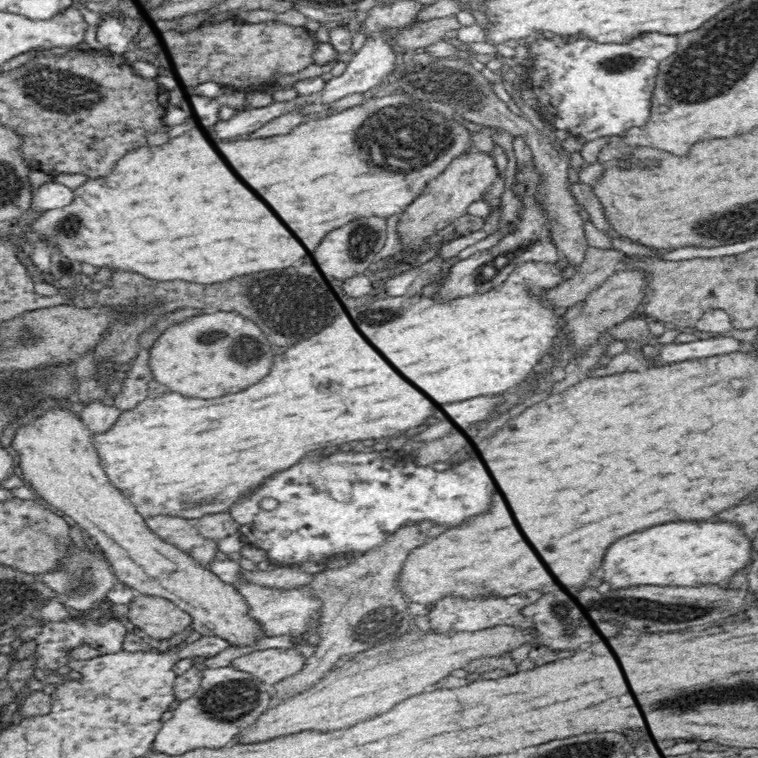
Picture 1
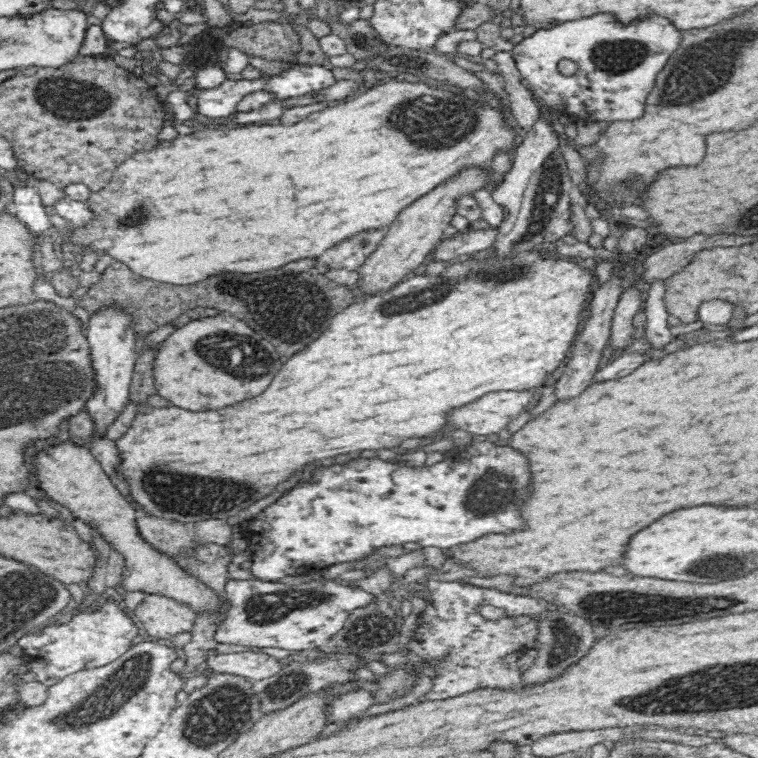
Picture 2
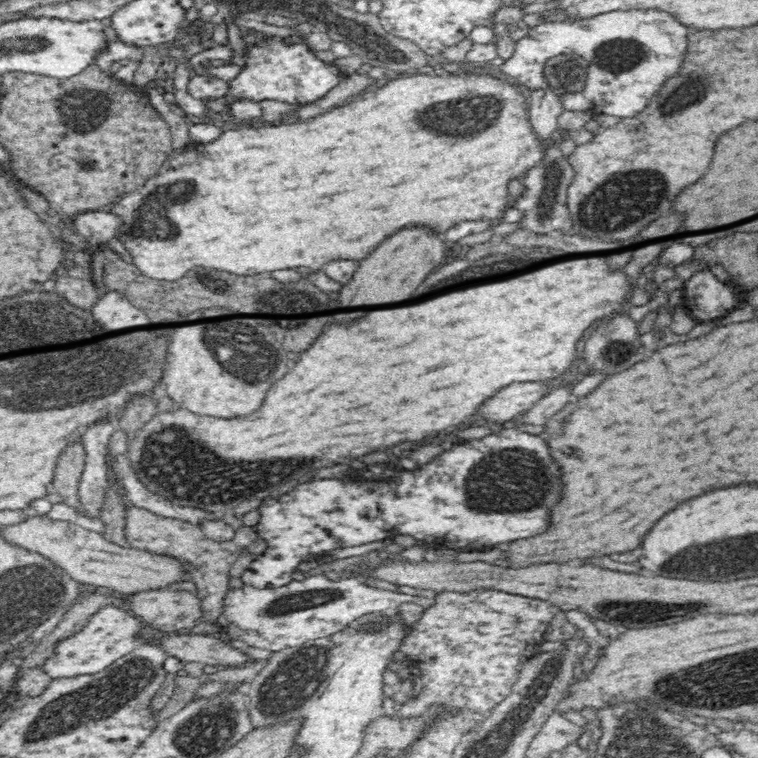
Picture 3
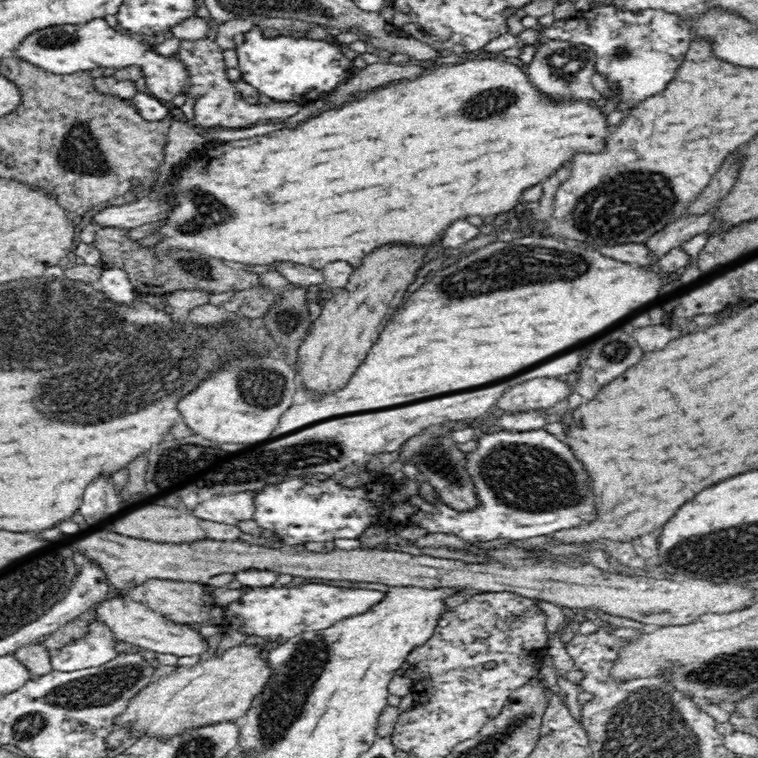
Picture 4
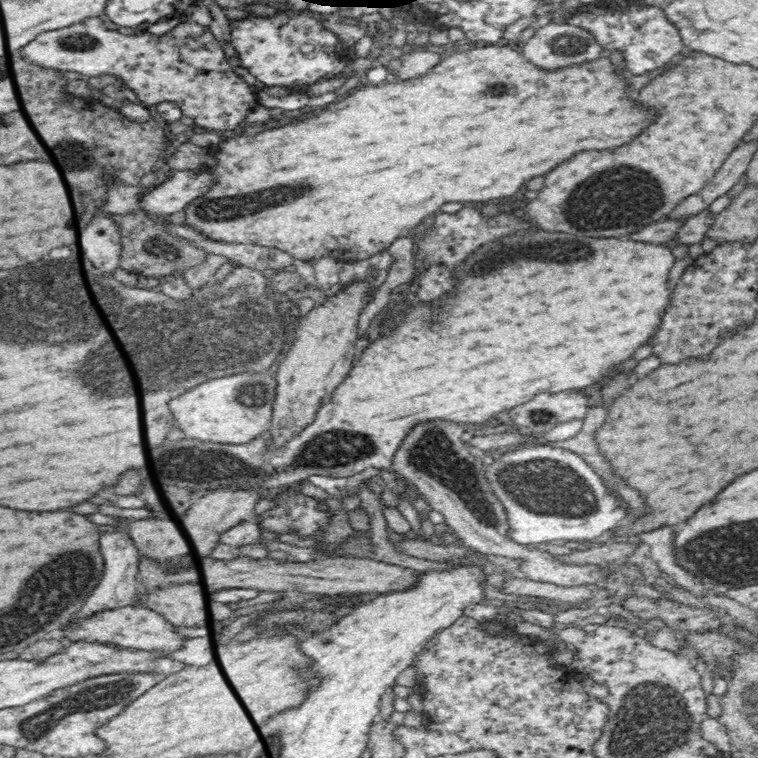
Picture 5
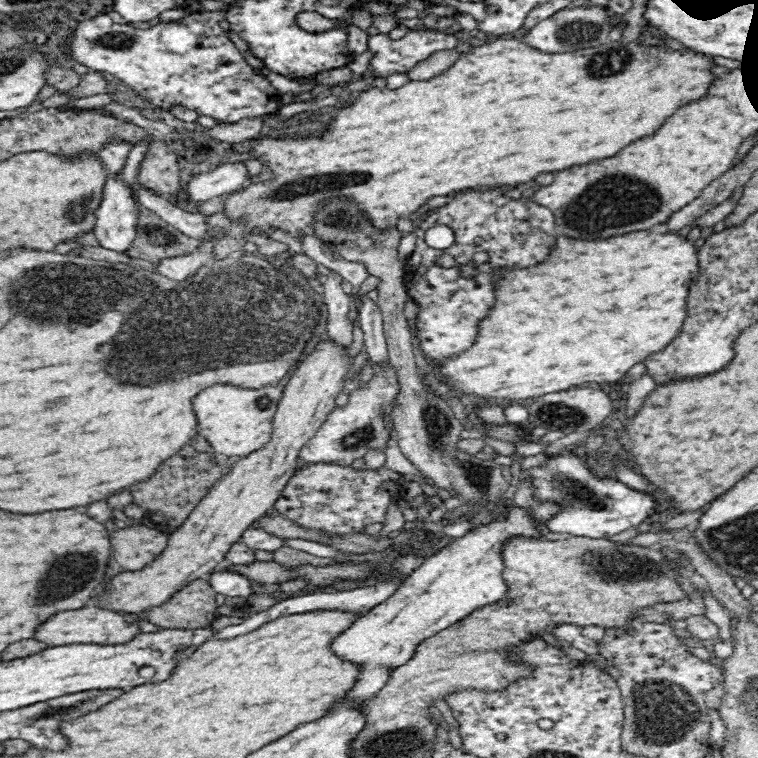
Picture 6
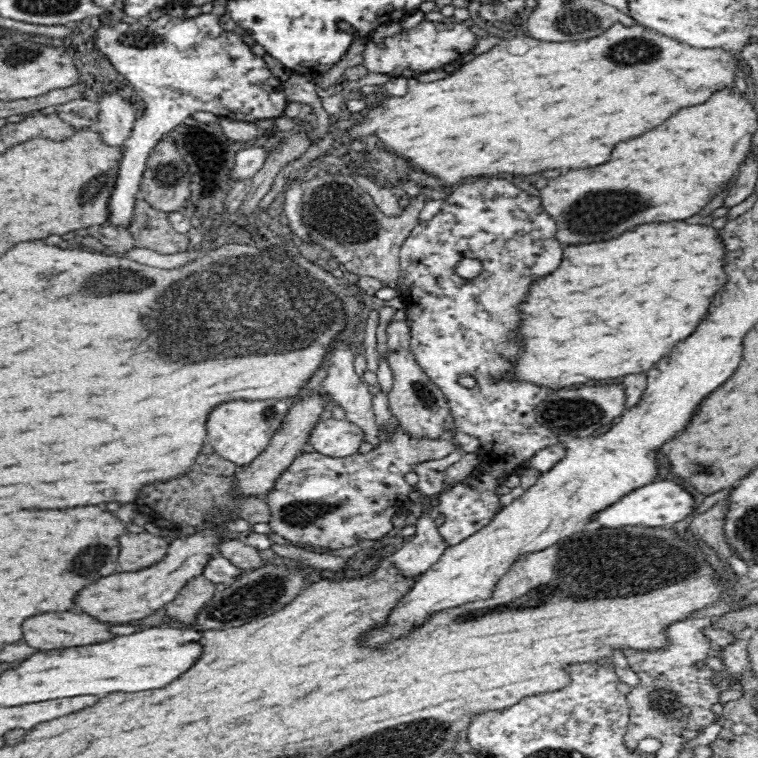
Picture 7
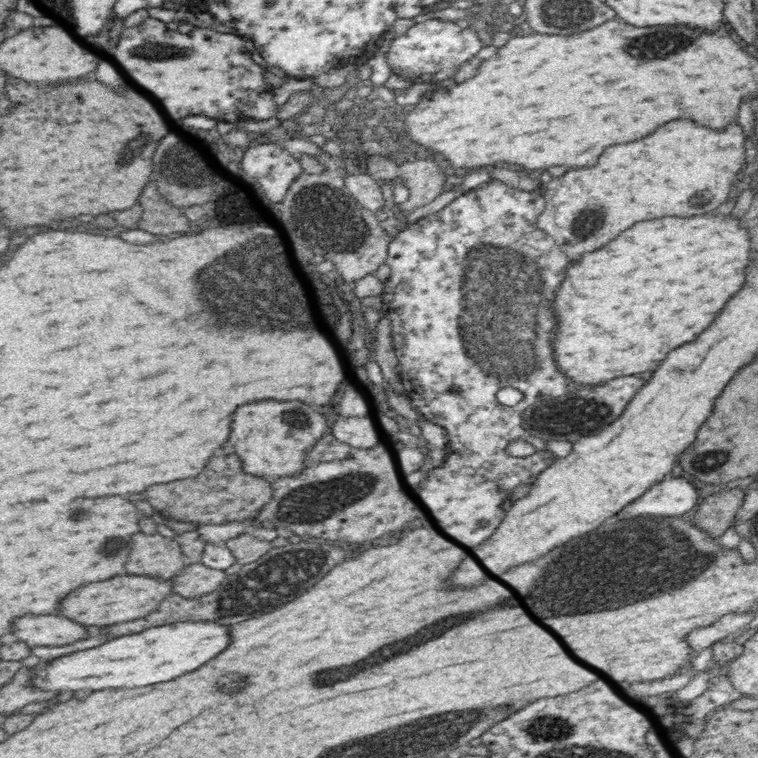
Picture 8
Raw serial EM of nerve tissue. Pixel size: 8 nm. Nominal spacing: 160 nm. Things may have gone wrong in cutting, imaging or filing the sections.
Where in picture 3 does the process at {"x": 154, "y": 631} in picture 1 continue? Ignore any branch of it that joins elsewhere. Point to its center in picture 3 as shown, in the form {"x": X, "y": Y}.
{"x": 168, "y": 610}

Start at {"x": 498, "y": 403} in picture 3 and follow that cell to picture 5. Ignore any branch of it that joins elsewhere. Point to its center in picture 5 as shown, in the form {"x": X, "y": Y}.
{"x": 547, "y": 410}

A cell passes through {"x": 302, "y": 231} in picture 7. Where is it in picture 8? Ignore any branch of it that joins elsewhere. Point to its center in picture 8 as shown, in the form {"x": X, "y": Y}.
{"x": 276, "y": 169}

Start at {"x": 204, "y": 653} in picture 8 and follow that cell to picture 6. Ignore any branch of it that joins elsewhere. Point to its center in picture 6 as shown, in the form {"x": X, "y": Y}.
{"x": 1, "y": 687}

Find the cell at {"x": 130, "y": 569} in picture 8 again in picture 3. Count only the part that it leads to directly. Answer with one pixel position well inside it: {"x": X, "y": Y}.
{"x": 208, "y": 564}

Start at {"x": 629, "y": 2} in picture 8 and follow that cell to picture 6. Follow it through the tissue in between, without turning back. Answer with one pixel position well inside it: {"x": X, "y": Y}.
{"x": 723, "y": 21}

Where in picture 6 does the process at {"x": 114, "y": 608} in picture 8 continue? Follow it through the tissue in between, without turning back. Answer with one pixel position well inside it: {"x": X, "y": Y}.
{"x": 252, "y": 488}

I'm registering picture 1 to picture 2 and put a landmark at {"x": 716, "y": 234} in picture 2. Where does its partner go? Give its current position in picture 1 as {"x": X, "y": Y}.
{"x": 713, "y": 236}

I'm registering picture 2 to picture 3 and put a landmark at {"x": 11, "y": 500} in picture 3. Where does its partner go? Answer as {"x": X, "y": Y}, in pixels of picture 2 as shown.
{"x": 12, "y": 505}

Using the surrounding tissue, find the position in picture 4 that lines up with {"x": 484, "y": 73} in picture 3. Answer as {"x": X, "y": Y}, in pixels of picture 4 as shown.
{"x": 486, "y": 73}

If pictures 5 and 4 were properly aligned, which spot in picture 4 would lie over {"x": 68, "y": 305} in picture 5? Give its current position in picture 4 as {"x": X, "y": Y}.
{"x": 62, "y": 318}

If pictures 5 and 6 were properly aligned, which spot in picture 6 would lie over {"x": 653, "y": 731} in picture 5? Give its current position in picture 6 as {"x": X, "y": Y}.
{"x": 657, "y": 729}

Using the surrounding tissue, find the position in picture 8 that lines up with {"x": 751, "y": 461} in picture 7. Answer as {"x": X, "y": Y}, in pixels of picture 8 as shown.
{"x": 744, "y": 466}

